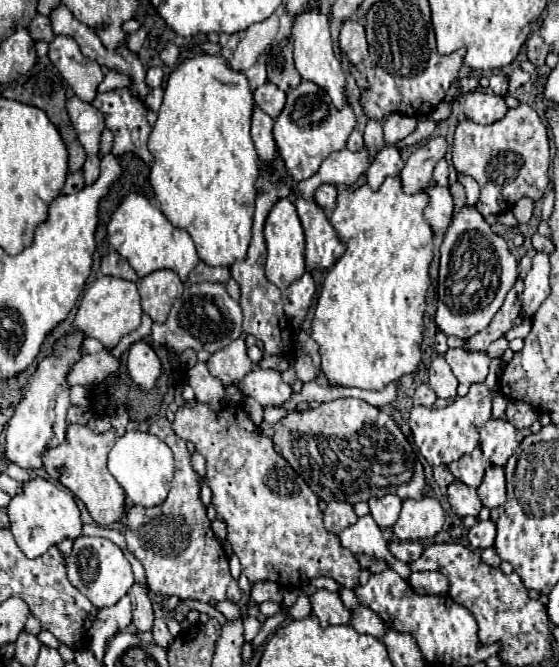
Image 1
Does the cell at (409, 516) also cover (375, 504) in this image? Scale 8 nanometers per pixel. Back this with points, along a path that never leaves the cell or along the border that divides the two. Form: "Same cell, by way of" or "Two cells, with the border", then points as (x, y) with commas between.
Two cells, with the border (390, 531), (392, 525), (394, 525), (394, 523), (398, 520), (400, 511), (402, 510), (403, 500)

